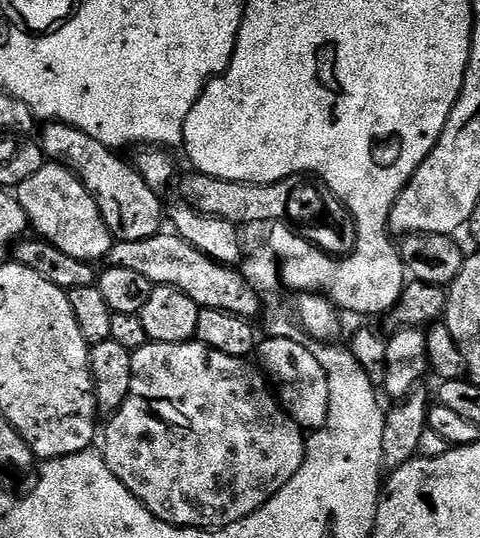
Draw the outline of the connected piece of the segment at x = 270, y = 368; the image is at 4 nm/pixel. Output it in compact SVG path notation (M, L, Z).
M268 337L265 340L258 347L259 366L279 399L280 406L305 432L320 430L330 409L330 385L322 365L318 365L318 357L314 357L311 346L293 339Z

